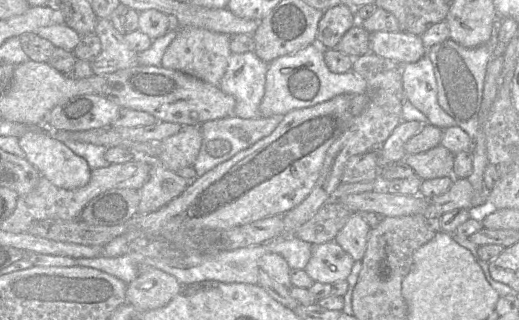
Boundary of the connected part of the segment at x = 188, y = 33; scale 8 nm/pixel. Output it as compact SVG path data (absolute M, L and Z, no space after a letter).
M179 28L174 41L165 50L160 66L166 69L176 70L205 83L218 87L225 74L230 51L231 37L202 28Z

